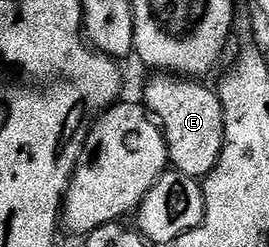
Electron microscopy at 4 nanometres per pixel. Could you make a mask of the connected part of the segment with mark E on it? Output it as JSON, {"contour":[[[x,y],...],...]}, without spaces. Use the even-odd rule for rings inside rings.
{"contour":[[[158,72],[146,86],[144,105],[160,123],[170,153],[169,165],[184,176],[205,180],[216,168],[224,144],[224,116],[222,101],[202,80]]]}

